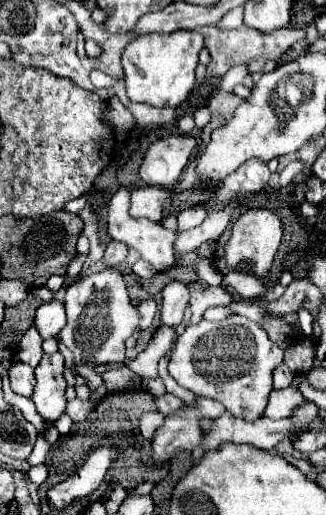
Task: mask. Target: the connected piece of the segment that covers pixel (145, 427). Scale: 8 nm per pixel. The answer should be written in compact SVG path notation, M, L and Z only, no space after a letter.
M148 411L148 413L142 413L140 417L140 425L138 425L138 431L144 439L152 439L154 431L164 423L164 415L160 415L160 411Z

